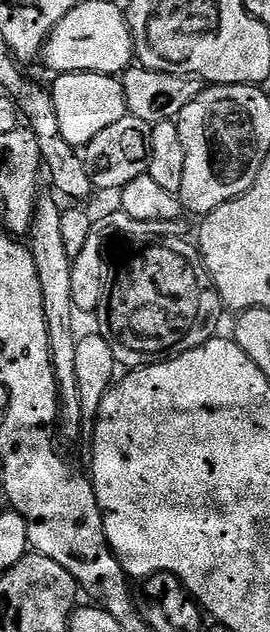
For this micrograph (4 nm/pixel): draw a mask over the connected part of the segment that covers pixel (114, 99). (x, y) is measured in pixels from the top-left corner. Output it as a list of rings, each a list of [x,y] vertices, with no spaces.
[[[73,71],[54,76],[55,84],[49,90],[57,109],[57,122],[61,125],[61,137],[76,149],[83,149],[99,133],[129,115],[122,82],[113,75],[98,75],[95,71]]]

